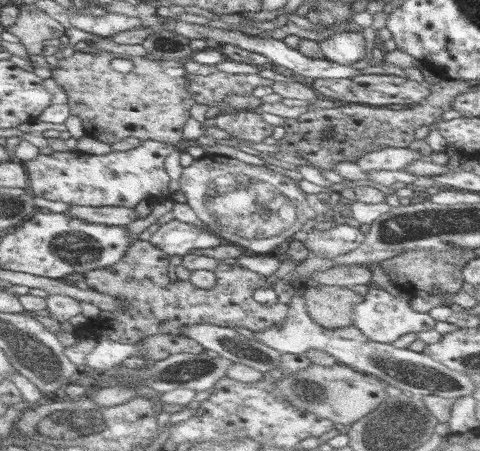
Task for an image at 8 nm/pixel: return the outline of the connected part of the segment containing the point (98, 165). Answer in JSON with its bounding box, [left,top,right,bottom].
[22,140,175,208]

